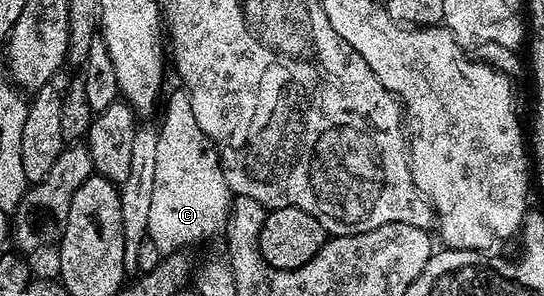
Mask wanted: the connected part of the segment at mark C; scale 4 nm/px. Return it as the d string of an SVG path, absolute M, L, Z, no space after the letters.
M184 88L169 98L165 123L159 126L159 153L155 159L155 192L151 192L148 237L162 252L181 252L192 242L201 242L222 229L229 212L231 191L225 183L213 143L199 128Z

